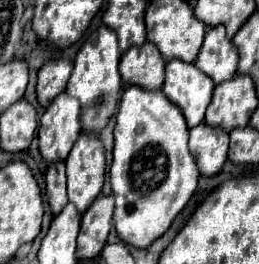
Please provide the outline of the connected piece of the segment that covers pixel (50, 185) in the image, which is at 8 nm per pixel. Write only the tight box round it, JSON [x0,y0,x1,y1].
[45,161,67,213]

